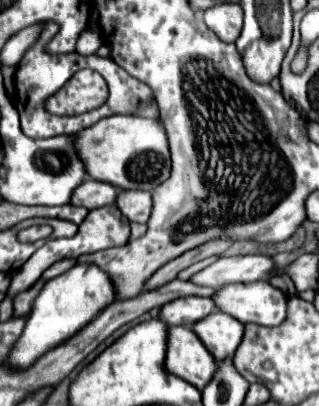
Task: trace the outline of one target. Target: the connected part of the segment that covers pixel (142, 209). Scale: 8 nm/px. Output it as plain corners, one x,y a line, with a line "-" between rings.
122,190
120,200
116,200
118,208
130,222
146,222
152,214
152,194
140,190

